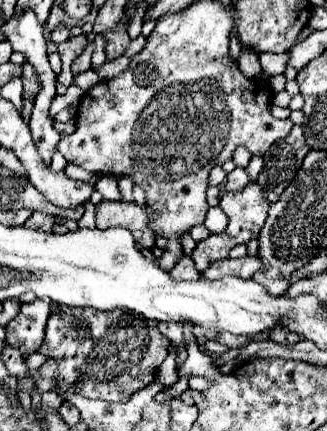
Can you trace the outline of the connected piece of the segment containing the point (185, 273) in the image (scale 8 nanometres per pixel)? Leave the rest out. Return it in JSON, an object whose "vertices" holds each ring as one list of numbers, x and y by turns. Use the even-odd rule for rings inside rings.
{"vertices":[[185,254,179,258,175,268,169,270,169,276,175,280,199,280,201,278,201,274,195,270,191,256,185,256]]}

